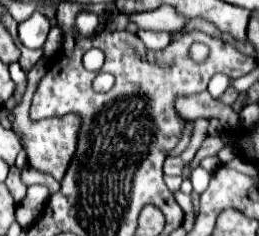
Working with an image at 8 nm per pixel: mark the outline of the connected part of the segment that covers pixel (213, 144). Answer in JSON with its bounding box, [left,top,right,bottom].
[191,136,225,170]

